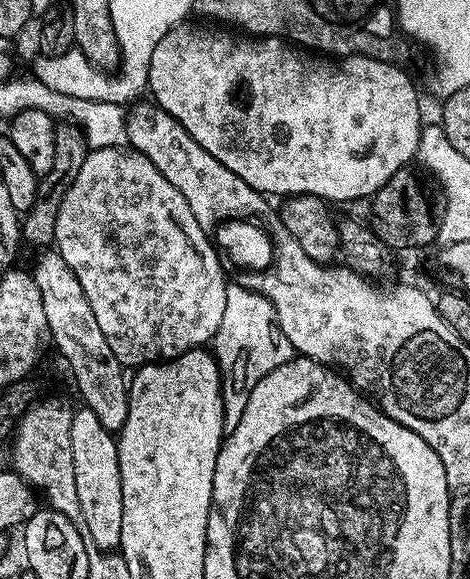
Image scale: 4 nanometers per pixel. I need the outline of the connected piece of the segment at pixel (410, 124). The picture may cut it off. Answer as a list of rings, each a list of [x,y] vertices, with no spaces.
[[[183,22],[172,29],[168,34],[164,34],[164,38],[156,46],[156,50],[152,50],[152,62],[148,70],[148,92],[153,103],[159,108],[163,108],[168,114],[172,114],[172,118],[176,118],[176,122],[180,122],[180,126],[184,126],[184,130],[188,130],[188,134],[192,134],[192,138],[196,138],[196,142],[200,142],[200,146],[204,146],[204,150],[208,150],[208,154],[212,154],[212,158],[216,158],[216,162],[220,162],[224,166],[228,166],[228,170],[232,170],[232,174],[236,174],[240,178],[244,178],[244,182],[248,182],[248,186],[252,186],[257,192],[269,194],[271,197],[285,198],[288,196],[319,196],[327,202],[335,202],[334,200],[362,200],[373,197],[374,193],[388,182],[390,178],[400,169],[407,167],[418,155],[418,143],[420,142],[420,134],[424,127],[424,119],[422,120],[422,108],[418,105],[418,92],[414,89],[414,84],[410,81],[410,76],[402,68],[397,68],[394,62],[390,60],[374,60],[370,56],[343,56],[341,58],[323,58],[318,54],[311,54],[306,50],[299,50],[297,47],[291,46],[287,41],[276,37],[268,36],[265,38],[255,38],[249,34],[235,34],[230,30],[223,30],[218,26],[210,26],[214,28],[201,28],[198,24],[190,24],[191,22]]]

